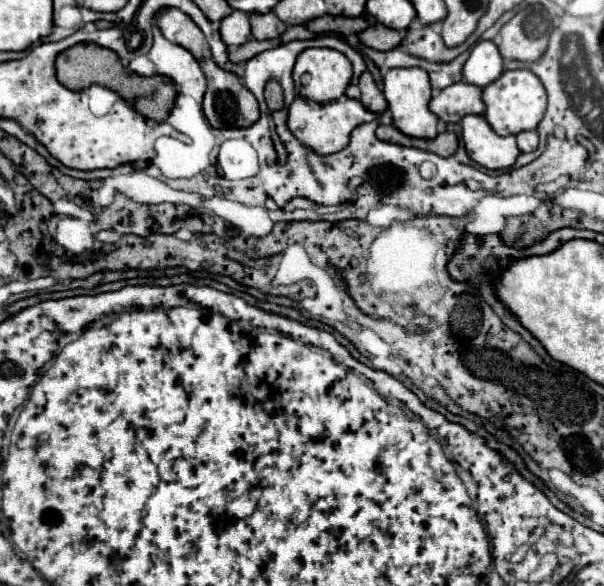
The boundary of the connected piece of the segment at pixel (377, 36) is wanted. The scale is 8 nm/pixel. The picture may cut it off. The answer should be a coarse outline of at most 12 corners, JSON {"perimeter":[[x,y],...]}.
{"perimeter":[[386,25],[368,27],[358,35],[360,43],[376,51],[400,45],[400,31]]}

